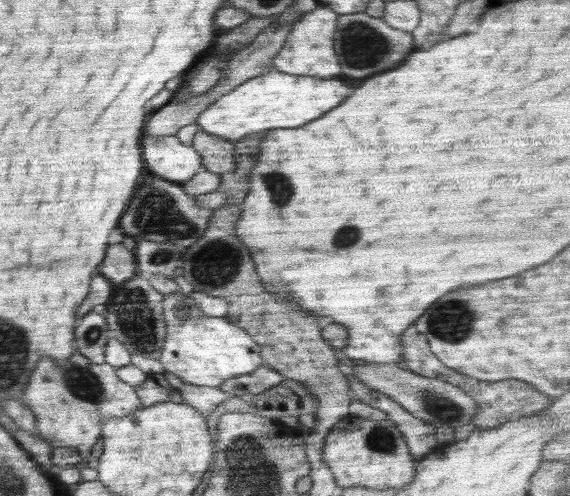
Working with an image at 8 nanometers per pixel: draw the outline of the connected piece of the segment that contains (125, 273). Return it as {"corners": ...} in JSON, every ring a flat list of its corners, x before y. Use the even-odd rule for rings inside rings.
{"corners":[[123,243,109,244,101,263,101,273,115,288,140,274,137,271,134,251,129,251]]}

